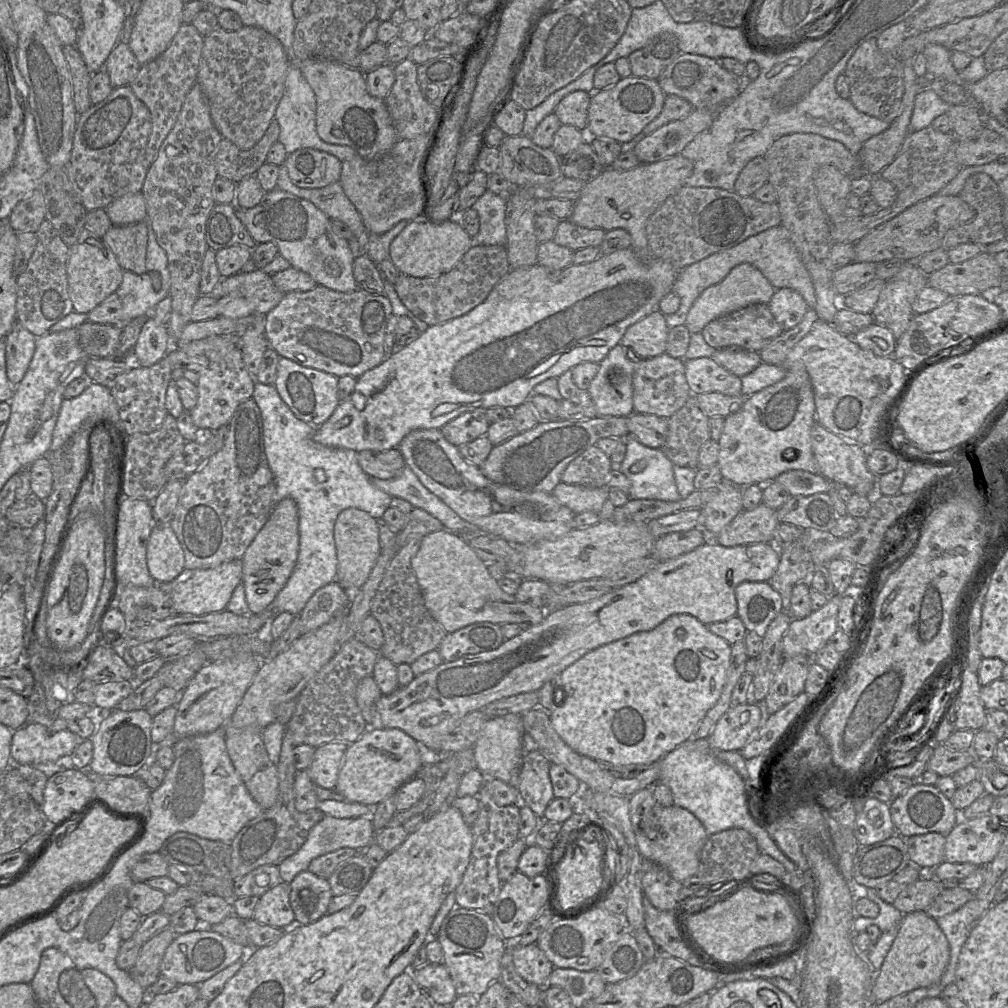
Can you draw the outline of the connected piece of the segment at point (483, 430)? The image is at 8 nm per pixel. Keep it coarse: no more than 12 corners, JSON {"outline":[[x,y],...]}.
{"outline":[[486,409],[447,422],[440,432],[459,446],[486,435]]}

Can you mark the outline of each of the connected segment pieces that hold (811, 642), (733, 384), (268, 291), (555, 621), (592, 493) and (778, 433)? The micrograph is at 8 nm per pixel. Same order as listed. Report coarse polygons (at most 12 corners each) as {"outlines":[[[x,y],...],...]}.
{"outlines":[[[839,595],[784,634],[783,660],[823,648],[838,630]],[[712,357],[684,359],[693,395],[741,395],[740,377]],[[255,269],[222,278],[214,294],[244,297],[266,315],[286,293]],[[707,541],[545,612],[494,650],[376,703],[429,750],[465,715],[537,692],[599,646],[674,614],[737,615],[774,543]],[[566,484],[551,494],[574,514],[599,513],[607,488]],[[788,371],[725,420],[717,465],[738,487],[820,474],[815,401]]]}

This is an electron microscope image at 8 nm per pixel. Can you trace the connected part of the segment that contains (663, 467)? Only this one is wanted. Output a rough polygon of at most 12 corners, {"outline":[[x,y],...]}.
{"outline":[[632,435],[619,466],[629,498],[681,499],[674,464]]}

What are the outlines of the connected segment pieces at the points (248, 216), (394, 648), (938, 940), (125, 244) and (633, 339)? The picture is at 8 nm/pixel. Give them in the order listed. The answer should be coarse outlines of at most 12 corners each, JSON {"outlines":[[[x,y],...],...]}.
{"outlines":[[[276,188],[236,215],[317,285],[358,289],[355,254],[310,201]],[[423,535],[389,563],[371,603],[379,655],[411,664],[446,632],[411,565]],[[926,911],[904,914],[870,991],[880,1004],[940,980],[950,959]],[[145,221],[102,236],[123,270],[146,272]],[[665,315],[630,325],[620,344],[639,359],[666,351]]]}

